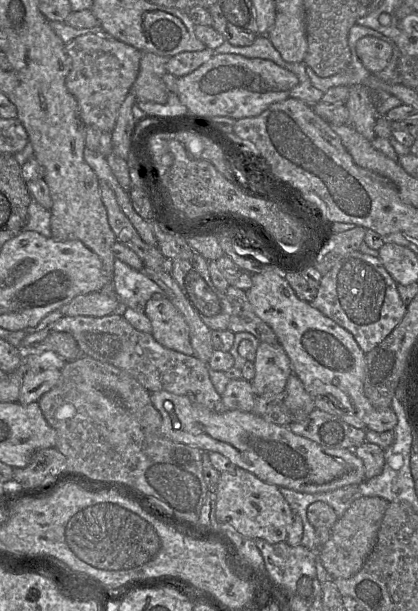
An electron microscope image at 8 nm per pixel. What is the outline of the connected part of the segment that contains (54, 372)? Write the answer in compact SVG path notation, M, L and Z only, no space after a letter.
M57 369L24 370L18 402L22 405L37 402L42 395L58 384L60 376L61 370Z

